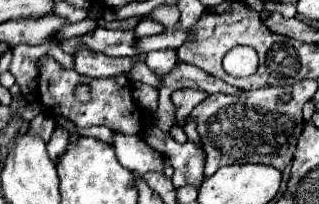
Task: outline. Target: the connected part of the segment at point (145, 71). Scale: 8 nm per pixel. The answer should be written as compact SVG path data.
M140 58L138 64L134 66L134 72L130 72L130 80L132 82L144 82L144 84L150 84L158 90L160 81L156 78L156 74L146 66L146 62Z

